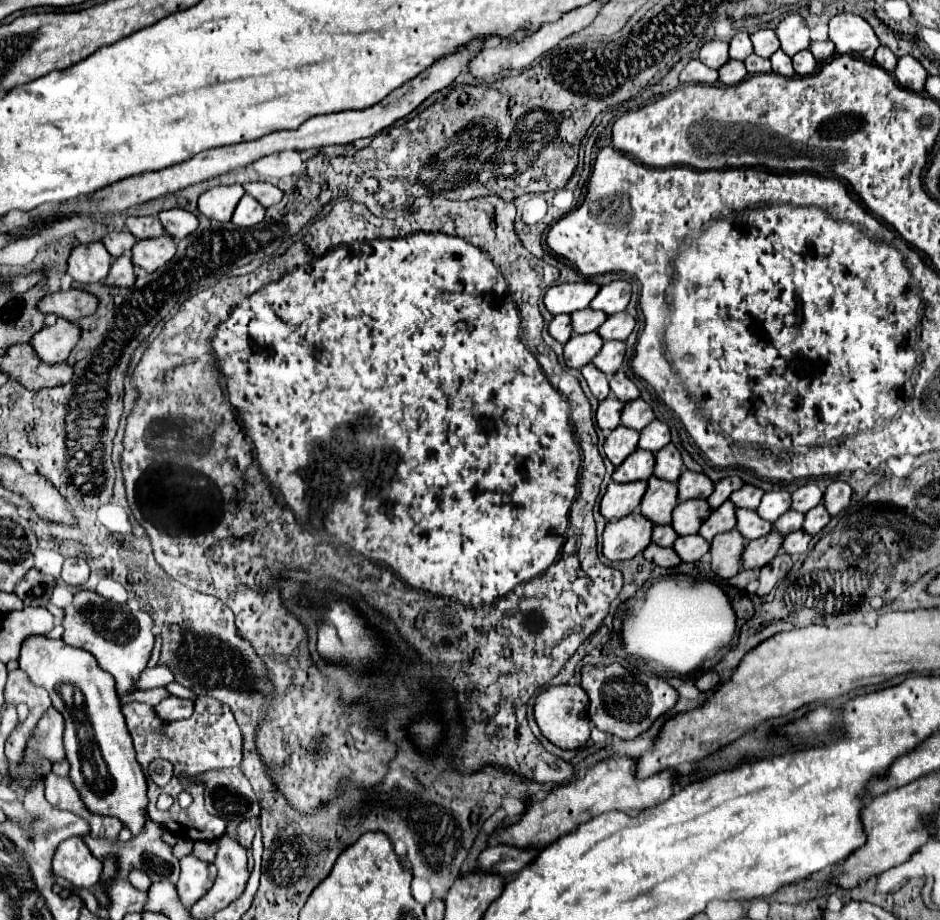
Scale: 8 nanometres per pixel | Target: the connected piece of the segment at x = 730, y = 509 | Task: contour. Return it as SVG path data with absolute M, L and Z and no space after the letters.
M724 502L720 508L716 508L710 518L702 524L700 528L700 536L706 538L708 542L722 532L728 532L736 528L736 506L732 502Z

